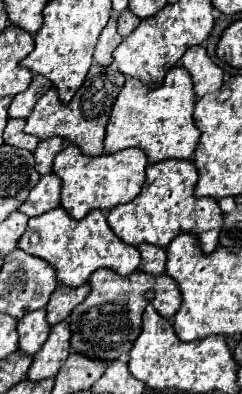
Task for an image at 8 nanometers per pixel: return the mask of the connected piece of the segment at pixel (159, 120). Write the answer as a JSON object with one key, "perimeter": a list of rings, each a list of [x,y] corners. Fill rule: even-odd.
{"perimeter":[[[172,67],[166,73],[162,87],[156,89],[150,89],[140,79],[130,77],[112,107],[104,139],[106,153],[116,153],[126,147],[140,147],[146,153],[148,163],[158,163],[164,159],[190,159],[202,135],[192,121],[194,105],[194,85],[184,67]]]}

